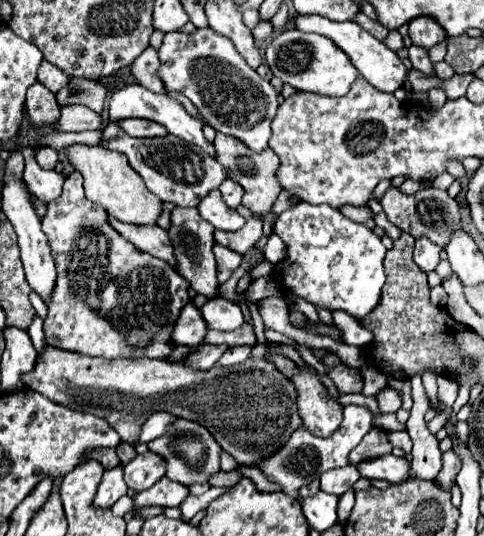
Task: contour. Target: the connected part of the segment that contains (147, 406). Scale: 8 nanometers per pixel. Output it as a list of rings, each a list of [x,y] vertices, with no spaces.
[[[46,345],[38,355],[34,369],[22,375],[22,383],[28,389],[52,399],[54,403],[104,417],[120,433],[120,439],[130,445],[138,443],[140,429],[150,413],[170,411],[182,419],[196,421],[206,427],[218,445],[228,451],[240,465],[254,465],[256,459],[264,459],[264,455],[270,455],[276,447],[280,447],[280,443],[284,443],[284,439],[288,439],[294,427],[302,425],[300,417],[296,415],[296,391],[292,383],[266,359],[246,359],[244,363],[232,367],[214,365],[208,371],[196,371],[184,367],[182,363],[170,363],[162,359],[140,357],[106,361],[100,357],[88,357]]]

